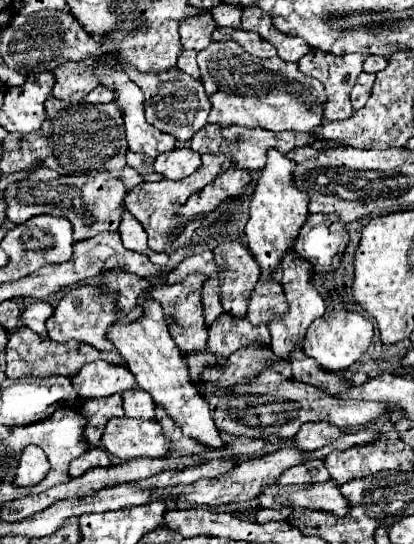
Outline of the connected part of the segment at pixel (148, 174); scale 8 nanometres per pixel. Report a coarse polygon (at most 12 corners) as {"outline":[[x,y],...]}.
{"outline":[[126,152],[128,166],[134,166],[146,182],[164,180],[152,158]]}

